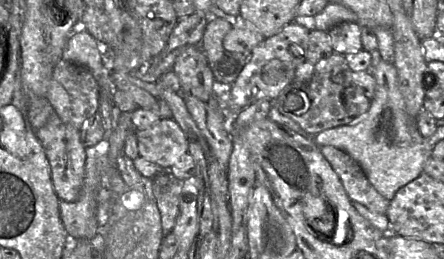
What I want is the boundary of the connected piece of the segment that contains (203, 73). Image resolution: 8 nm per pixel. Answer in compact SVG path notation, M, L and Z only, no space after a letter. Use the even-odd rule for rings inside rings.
M199 46L182 48L173 65L173 71L180 79L183 93L190 93L208 104L213 104L213 107L220 106L219 98L214 92L215 78Z

